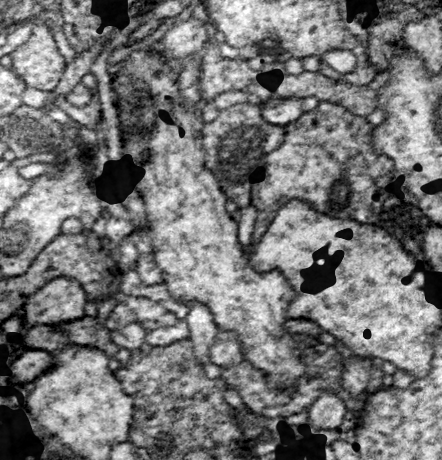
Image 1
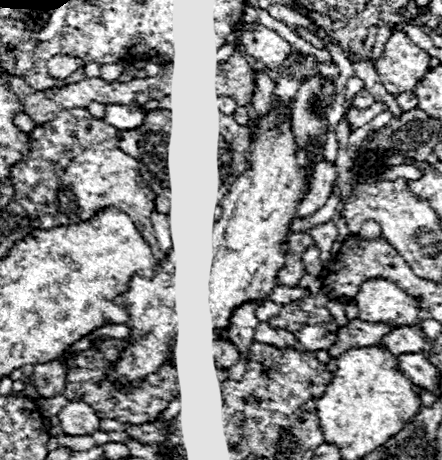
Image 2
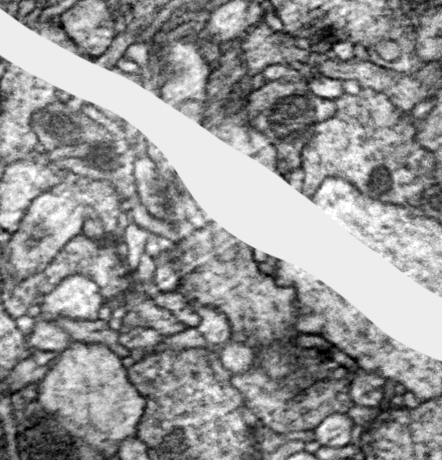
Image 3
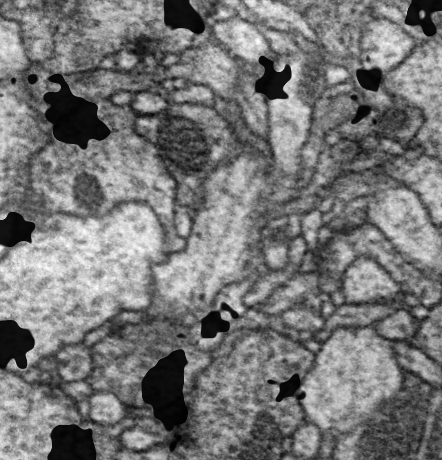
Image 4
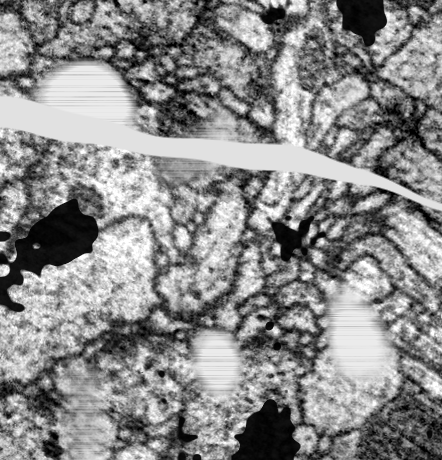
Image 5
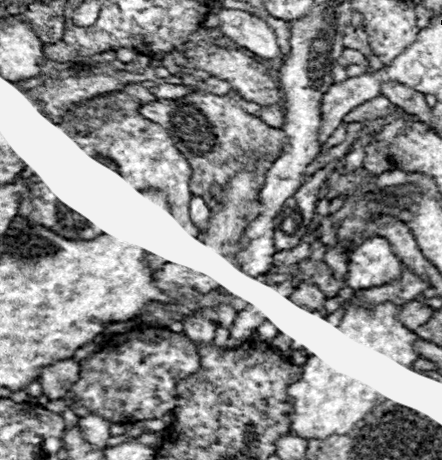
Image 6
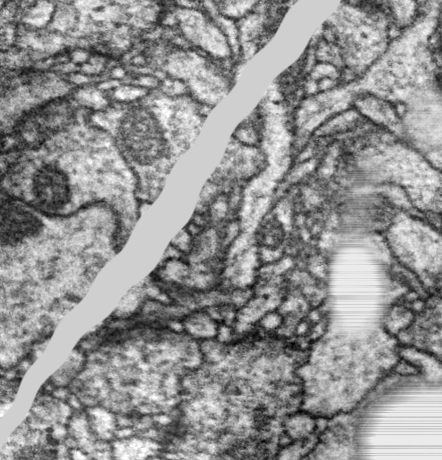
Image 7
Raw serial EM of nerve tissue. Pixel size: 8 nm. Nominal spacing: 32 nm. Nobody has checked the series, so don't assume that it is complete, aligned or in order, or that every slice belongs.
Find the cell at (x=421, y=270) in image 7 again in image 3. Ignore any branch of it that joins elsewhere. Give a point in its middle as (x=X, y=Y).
(x=48, y=222)

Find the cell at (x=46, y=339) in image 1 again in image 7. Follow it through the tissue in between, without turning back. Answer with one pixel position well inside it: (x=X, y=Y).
(x=400, y=318)

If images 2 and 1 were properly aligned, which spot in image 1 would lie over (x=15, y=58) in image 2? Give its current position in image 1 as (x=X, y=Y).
(x=388, y=52)

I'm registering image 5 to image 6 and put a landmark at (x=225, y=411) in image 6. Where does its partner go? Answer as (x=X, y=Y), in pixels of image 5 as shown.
(x=235, y=406)

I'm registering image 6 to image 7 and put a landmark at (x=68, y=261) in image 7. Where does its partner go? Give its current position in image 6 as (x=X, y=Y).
(x=89, y=284)

